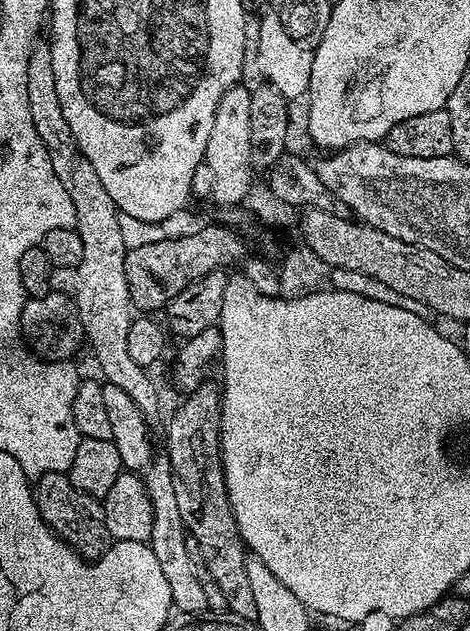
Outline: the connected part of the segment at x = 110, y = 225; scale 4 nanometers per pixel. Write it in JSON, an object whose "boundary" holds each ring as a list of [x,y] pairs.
{"boundary":[[[46,39],[35,41],[32,55],[28,59],[28,108],[32,110],[32,127],[36,127],[36,135],[40,135],[48,151],[48,159],[52,159],[52,171],[56,171],[60,183],[64,183],[64,191],[68,191],[72,198],[72,207],[76,207],[74,228],[78,230],[80,243],[84,243],[84,255],[80,255],[80,263],[73,274],[72,296],[80,315],[85,344],[88,349],[90,345],[94,352],[94,361],[103,373],[101,376],[109,384],[120,387],[120,391],[127,393],[132,403],[140,407],[147,422],[154,423],[162,409],[158,389],[149,377],[148,369],[138,365],[128,351],[132,306],[124,271],[127,248],[120,235],[119,211],[112,203],[112,195],[108,195],[108,190],[104,188],[100,175],[96,175],[96,167],[92,167],[92,163],[88,163],[88,159],[80,151],[68,127],[68,119],[64,119],[60,95],[56,95],[56,71],[52,71],[50,42]]]}

